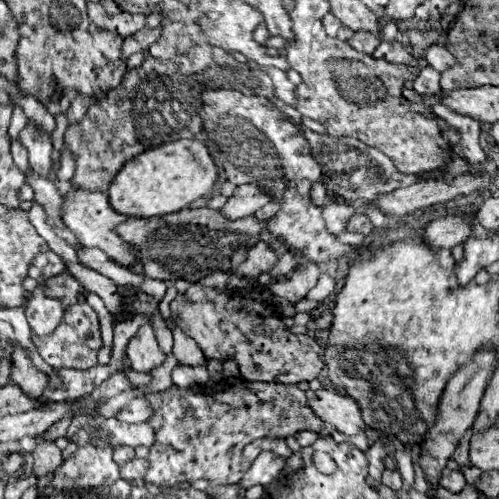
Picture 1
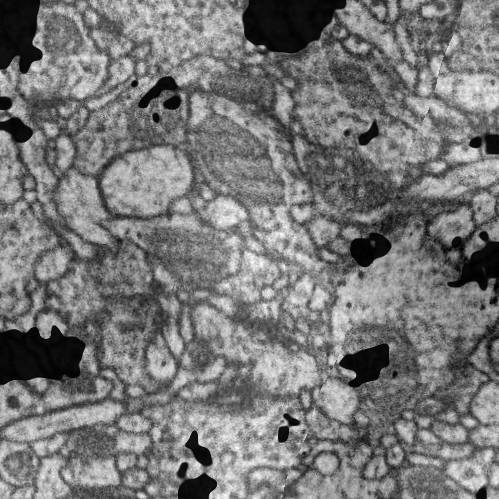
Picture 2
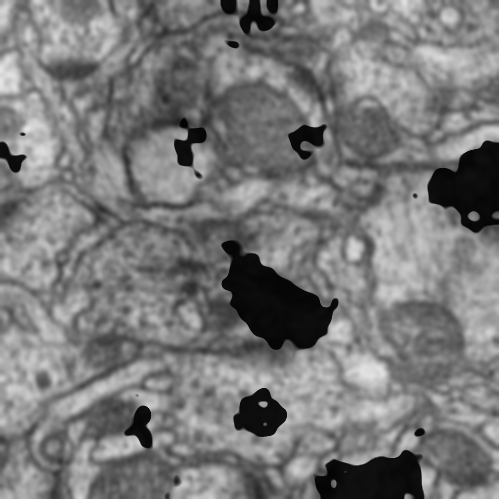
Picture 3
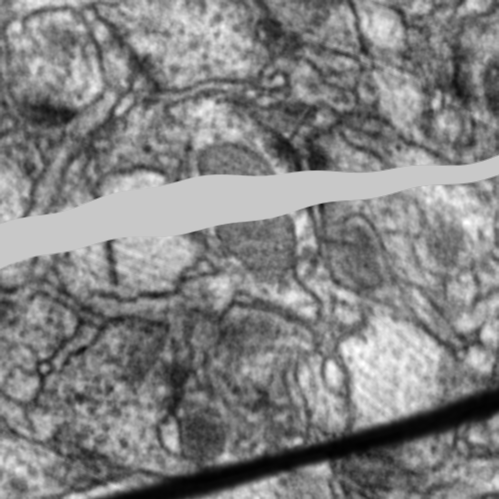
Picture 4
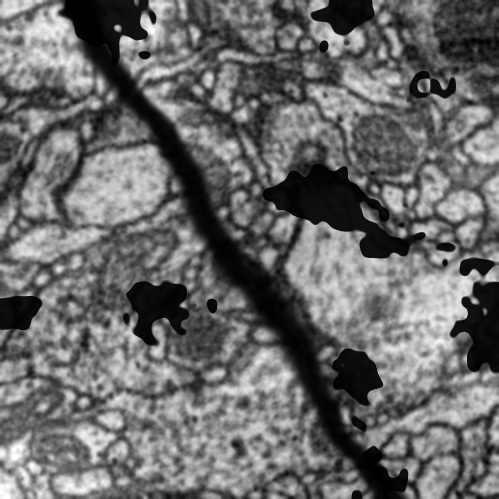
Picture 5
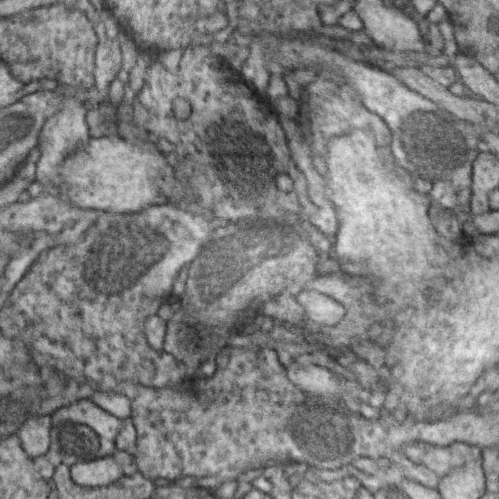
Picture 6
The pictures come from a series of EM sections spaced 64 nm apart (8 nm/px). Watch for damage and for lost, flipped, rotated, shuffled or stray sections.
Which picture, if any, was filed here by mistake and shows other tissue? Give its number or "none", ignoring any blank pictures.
none

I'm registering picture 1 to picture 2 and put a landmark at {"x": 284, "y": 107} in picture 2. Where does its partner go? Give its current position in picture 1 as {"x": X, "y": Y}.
{"x": 294, "y": 102}

